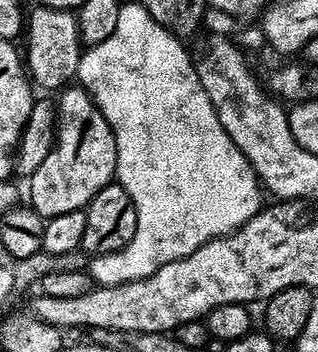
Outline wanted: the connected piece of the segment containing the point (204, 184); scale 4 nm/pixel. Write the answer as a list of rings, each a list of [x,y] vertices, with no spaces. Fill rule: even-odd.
[[[99,42],[97,46],[84,51],[79,60],[77,80],[93,98],[105,122],[109,122],[109,130],[113,130],[113,138],[117,146],[115,180],[127,191],[129,198],[133,198],[133,206],[137,210],[137,230],[133,238],[129,238],[127,245],[113,254],[90,257],[89,275],[96,285],[124,284],[141,278],[149,278],[149,274],[161,270],[161,266],[169,262],[177,262],[177,258],[185,258],[193,254],[193,250],[205,246],[205,242],[214,240],[216,236],[229,236],[232,232],[236,232],[242,224],[249,222],[249,218],[256,216],[264,207],[264,193],[261,191],[259,177],[251,169],[251,164],[245,158],[245,154],[241,154],[241,150],[235,148],[233,138],[229,138],[229,134],[221,126],[221,118],[217,118],[217,110],[213,110],[209,102],[209,94],[205,94],[205,86],[201,86],[201,78],[195,68],[103,68],[103,42]]]

